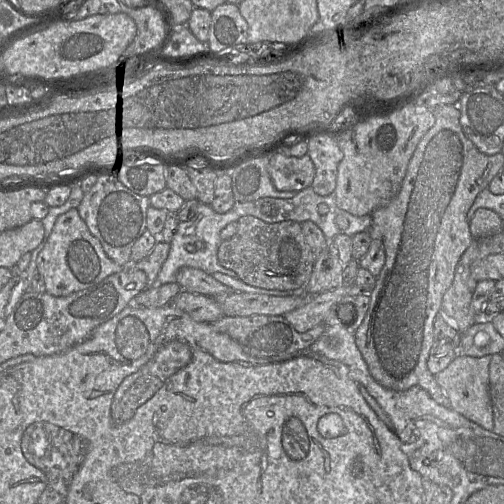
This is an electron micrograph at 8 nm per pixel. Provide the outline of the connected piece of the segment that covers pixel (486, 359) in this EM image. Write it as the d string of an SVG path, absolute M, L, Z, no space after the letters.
M458 355L443 371L435 375L436 381L450 400L451 408L486 430L493 431L494 414L490 397L489 366L492 356L472 357Z

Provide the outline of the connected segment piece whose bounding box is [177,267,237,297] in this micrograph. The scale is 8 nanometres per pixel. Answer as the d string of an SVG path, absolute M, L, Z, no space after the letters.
M183 267L177 274L177 283L182 291L215 297L237 292L213 278L212 275L192 267Z

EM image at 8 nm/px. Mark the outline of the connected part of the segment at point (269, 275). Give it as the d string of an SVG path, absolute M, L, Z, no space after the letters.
M254 216L238 220L235 235L218 249L220 265L237 273L244 283L268 290L301 290L308 282L314 265L301 224L292 220L267 223Z

